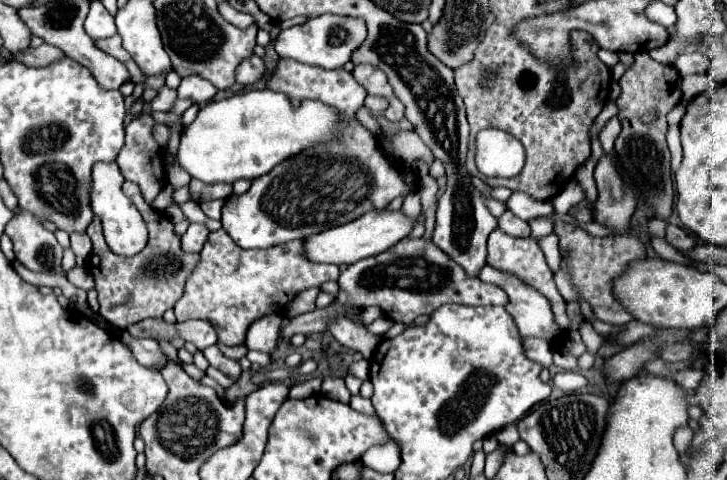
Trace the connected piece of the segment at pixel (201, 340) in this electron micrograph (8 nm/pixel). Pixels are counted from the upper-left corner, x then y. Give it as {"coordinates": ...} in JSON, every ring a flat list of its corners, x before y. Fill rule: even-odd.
{"coordinates":[[187,320,177,324,179,336,183,336,185,342,193,342,199,350,217,344,217,332,211,322,207,320]]}

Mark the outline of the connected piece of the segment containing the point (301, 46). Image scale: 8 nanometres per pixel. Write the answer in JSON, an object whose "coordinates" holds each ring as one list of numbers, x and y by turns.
{"coordinates":[[317,16,317,18,309,18,301,26,281,30,275,40,275,52,279,54,279,58,291,58,309,66,321,66,333,70,349,62,351,52,359,48,363,36,367,36,365,30,367,28,363,20,353,20,347,16]]}

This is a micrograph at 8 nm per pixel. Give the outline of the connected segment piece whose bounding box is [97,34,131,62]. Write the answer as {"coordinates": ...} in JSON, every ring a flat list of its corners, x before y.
{"coordinates":[[115,34,111,40,99,40,97,46,99,46,103,52,115,56,115,58,121,60,121,62,129,62,129,60,131,60,129,52,127,52,127,50,123,48,123,44,121,44,121,36,119,36,119,34]]}

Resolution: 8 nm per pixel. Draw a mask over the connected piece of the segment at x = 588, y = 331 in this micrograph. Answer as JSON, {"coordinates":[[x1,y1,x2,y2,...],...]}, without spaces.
{"coordinates":[[582,321,581,324,583,325,580,326,579,331,587,347,587,352,591,354,596,354,602,343,605,342,605,338,600,334,596,333,593,326,591,325,592,323]]}

